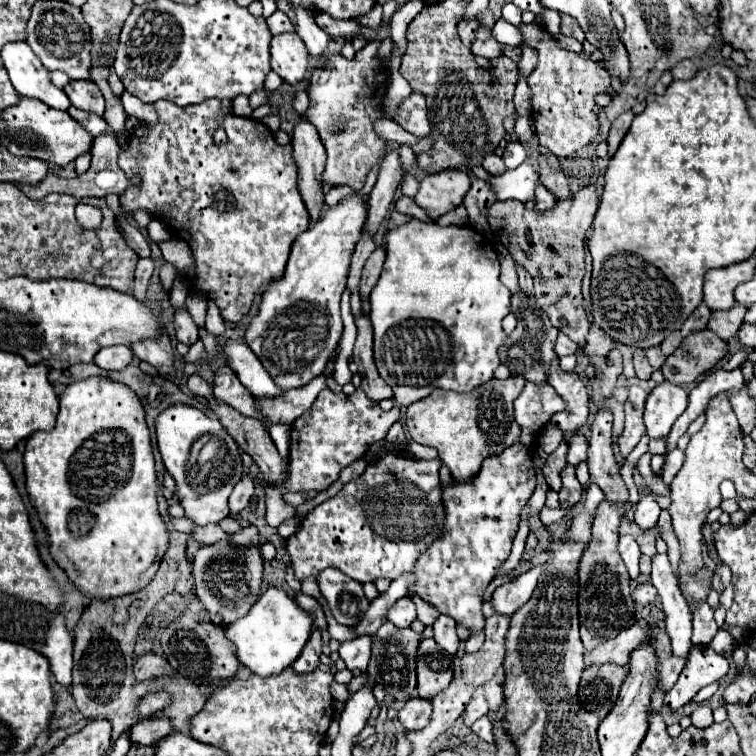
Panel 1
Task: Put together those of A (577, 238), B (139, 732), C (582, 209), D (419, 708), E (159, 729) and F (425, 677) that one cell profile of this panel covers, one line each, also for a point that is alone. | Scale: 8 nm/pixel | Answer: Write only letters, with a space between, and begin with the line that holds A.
A C
B E
D
F

